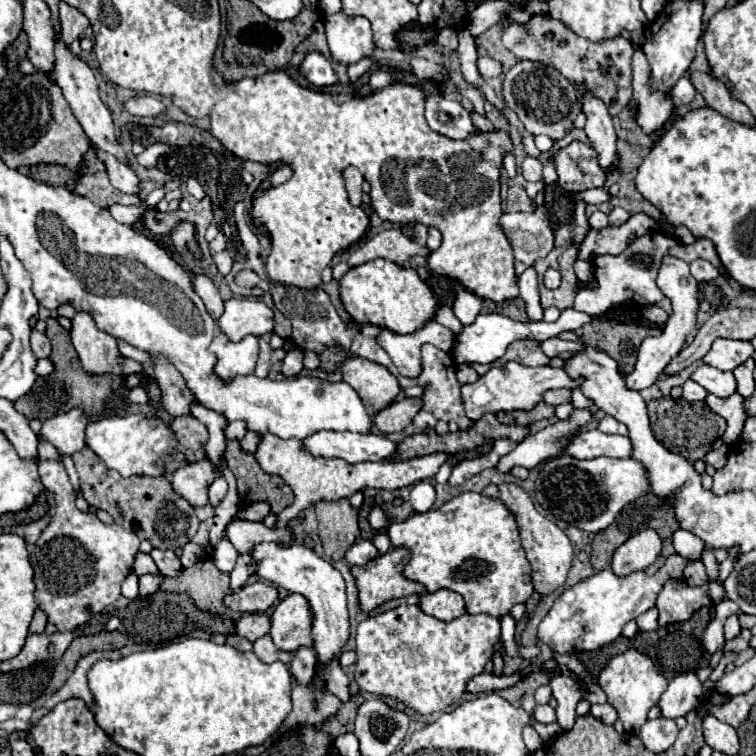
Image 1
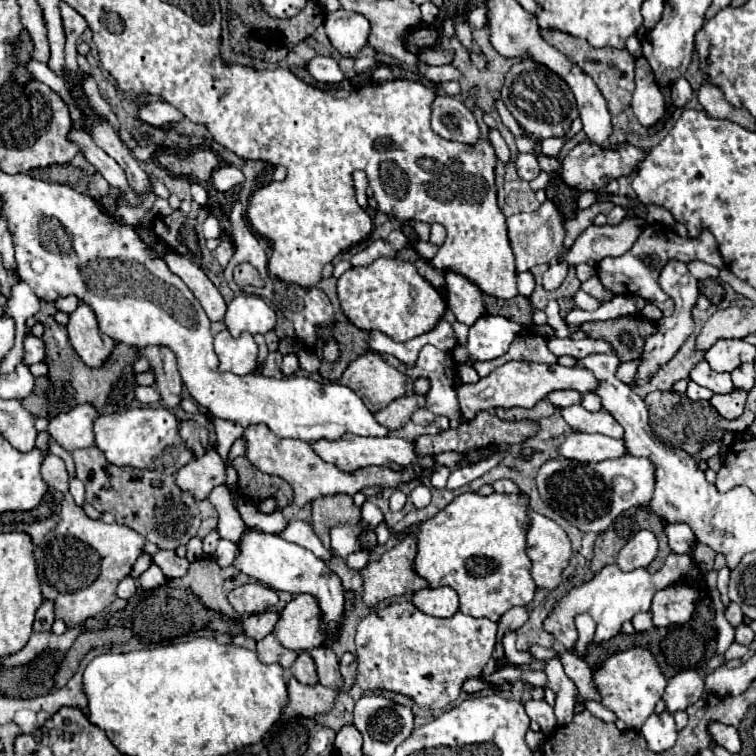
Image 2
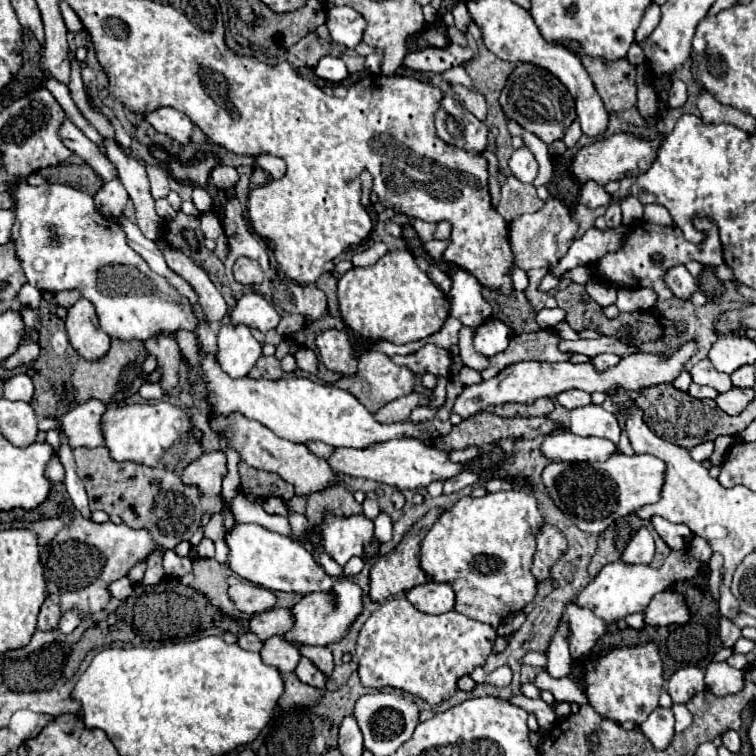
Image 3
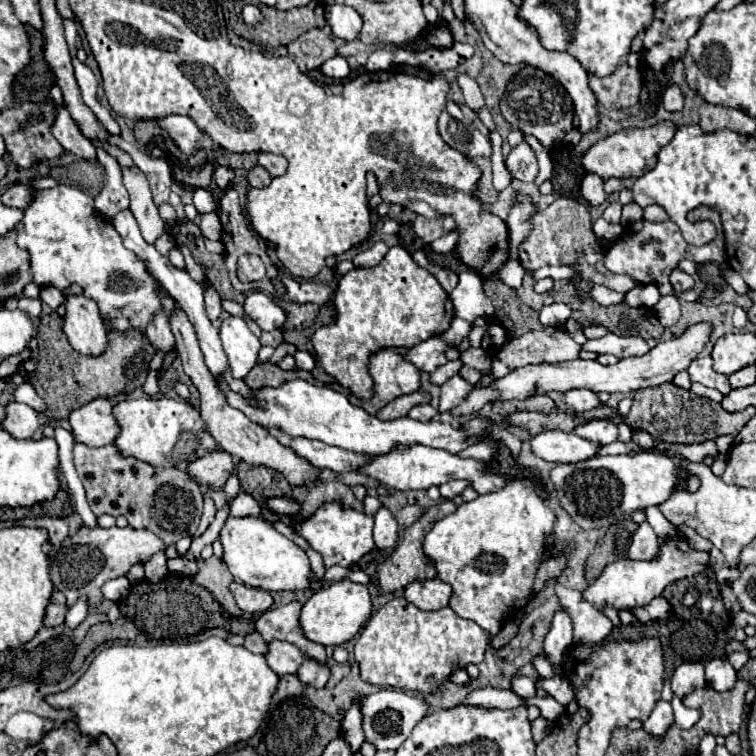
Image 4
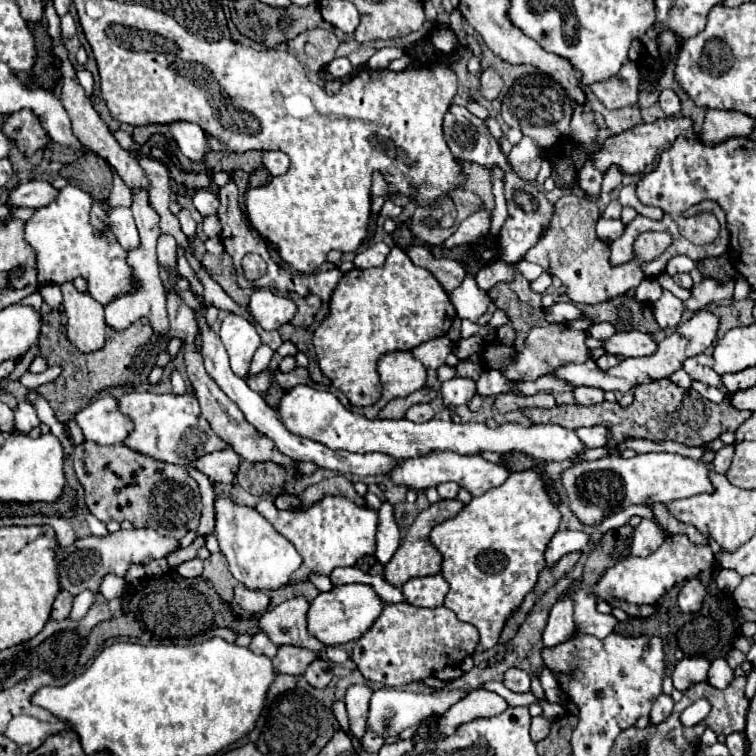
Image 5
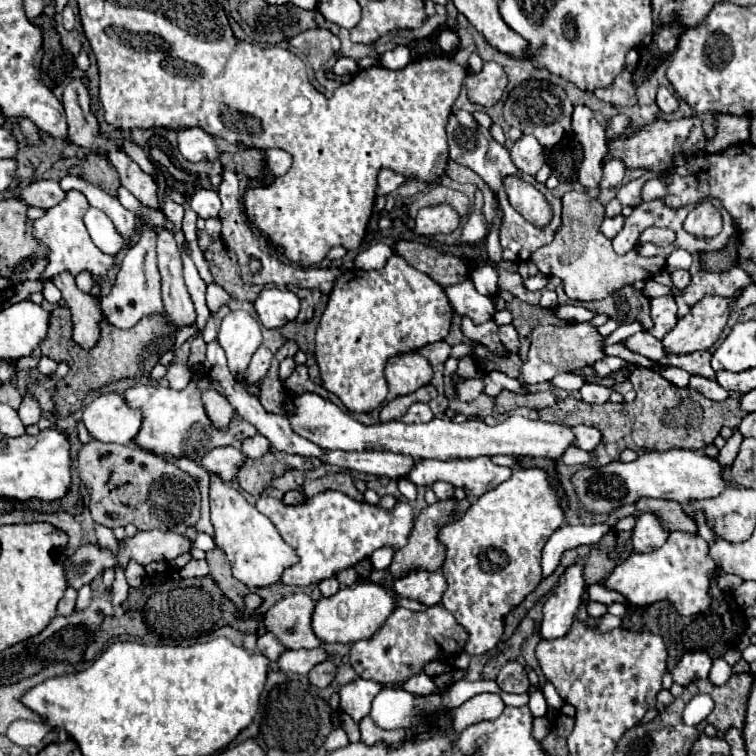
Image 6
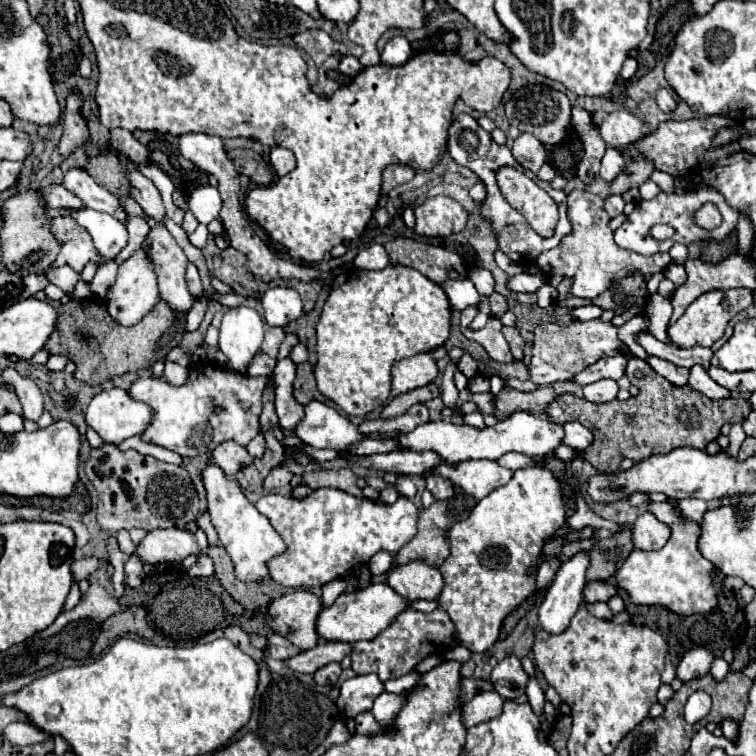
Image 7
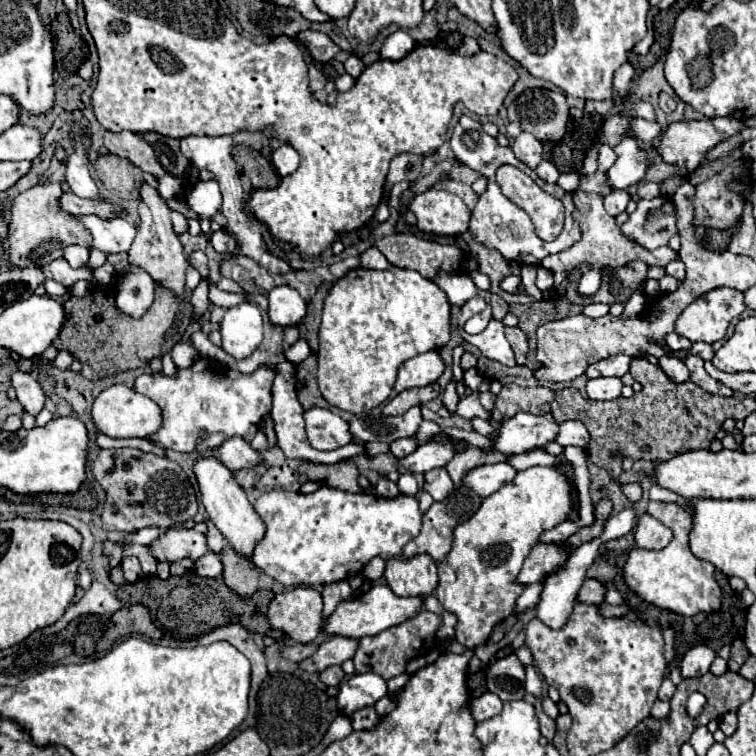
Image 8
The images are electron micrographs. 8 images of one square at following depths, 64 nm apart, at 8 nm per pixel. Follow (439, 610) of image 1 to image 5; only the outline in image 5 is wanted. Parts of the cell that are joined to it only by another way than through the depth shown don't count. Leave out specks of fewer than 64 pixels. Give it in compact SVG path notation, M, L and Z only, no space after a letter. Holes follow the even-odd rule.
M436 574L436 576L424 576L424 578L410 578L402 586L402 594L408 604L420 606L420 608L436 608L444 604L448 588L450 588L448 582L440 574Z

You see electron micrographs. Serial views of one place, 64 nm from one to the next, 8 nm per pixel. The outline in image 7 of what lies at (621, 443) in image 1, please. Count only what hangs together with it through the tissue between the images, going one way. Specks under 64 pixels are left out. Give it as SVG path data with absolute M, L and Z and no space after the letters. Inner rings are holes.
M318 400L304 406L304 418L296 424L296 434L312 448L332 450L346 450L366 438L346 416ZM514 412L512 416L500 420L496 426L486 426L486 428L474 428L468 424L452 424L448 420L438 420L438 422L426 422L414 428L412 432L404 434L400 432L396 438L398 446L404 450L414 450L414 452L426 452L432 450L436 452L444 462L462 462L462 460L498 460L506 452L518 452L526 456L546 456L554 454L554 450L562 444L564 428L560 424L554 424L546 418L532 416L528 412Z

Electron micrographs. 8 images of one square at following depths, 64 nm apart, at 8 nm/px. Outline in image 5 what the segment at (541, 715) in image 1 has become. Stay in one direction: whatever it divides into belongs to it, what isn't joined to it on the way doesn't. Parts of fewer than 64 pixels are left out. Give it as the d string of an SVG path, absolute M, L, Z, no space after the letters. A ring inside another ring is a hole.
M478 688L468 692L458 704L454 704L454 708L450 708L450 712L446 712L442 716L442 720L438 722L438 730L432 732L430 736L436 738L440 734L454 734L456 726L470 722L474 718L490 718L496 716L500 712L504 712L508 708L508 702L490 690Z

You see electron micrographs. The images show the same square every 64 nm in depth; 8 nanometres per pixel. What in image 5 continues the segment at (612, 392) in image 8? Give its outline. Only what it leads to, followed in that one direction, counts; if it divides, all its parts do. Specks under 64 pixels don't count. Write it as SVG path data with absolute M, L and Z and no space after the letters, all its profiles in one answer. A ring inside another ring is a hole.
M580 386L574 388L574 400L578 406L592 406L592 404L600 404L604 402L604 392L598 388L588 388L588 386Z

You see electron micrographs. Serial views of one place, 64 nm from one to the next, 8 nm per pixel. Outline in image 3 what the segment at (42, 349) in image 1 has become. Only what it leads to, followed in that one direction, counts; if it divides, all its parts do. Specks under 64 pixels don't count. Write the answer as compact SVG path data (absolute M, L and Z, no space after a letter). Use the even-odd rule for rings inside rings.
M24 340L24 342L20 344L18 352L12 354L10 358L6 358L2 366L8 368L8 370L12 370L12 368L16 368L16 366L30 366L30 364L34 364L34 360L38 358L38 354L40 354L38 344L32 342L32 340Z

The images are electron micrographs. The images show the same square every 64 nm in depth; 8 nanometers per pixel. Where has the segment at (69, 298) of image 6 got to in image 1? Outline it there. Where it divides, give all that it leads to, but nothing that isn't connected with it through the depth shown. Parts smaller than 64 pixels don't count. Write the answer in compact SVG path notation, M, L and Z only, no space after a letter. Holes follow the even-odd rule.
M76 312L70 336L86 374L128 376L142 370L140 362L124 358L120 354L116 338L98 330L88 312Z

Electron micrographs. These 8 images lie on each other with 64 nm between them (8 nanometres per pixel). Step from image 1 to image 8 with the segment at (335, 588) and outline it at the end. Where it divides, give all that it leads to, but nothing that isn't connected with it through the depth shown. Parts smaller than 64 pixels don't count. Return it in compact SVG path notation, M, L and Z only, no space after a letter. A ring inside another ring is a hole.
M202 458L202 460L198 460L196 466L194 466L194 472L196 472L198 484L200 484L202 502L206 506L206 512L208 512L210 520L222 532L224 540L234 548L234 552L238 556L252 560L252 554L254 554L256 544L266 534L266 524L256 514L254 506L248 502L242 486L234 480L232 472L224 464L220 464L216 458Z

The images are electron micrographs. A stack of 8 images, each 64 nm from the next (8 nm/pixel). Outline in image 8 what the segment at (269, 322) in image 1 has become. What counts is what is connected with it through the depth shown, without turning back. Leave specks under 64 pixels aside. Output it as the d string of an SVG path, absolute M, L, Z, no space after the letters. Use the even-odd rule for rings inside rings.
M290 286L272 288L268 294L268 320L276 326L290 326L304 318L306 302L298 294L298 290Z

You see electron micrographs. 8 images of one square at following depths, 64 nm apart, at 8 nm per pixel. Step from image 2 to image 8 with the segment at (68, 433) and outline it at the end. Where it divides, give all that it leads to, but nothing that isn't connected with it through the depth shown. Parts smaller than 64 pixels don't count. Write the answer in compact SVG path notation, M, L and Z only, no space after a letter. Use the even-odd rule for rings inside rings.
M116 384L102 390L98 398L92 402L90 414L92 414L94 426L110 438L134 438L134 436L146 438L152 432L156 432L162 424L160 408L148 396L142 396L124 384Z

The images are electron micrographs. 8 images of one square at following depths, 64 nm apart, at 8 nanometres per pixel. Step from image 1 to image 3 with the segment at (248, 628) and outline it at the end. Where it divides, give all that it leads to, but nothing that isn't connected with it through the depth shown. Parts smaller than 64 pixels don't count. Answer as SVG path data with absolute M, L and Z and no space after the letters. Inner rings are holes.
M272 608L250 618L250 632L256 634L262 642L270 636L282 636L292 626L292 614L288 608Z

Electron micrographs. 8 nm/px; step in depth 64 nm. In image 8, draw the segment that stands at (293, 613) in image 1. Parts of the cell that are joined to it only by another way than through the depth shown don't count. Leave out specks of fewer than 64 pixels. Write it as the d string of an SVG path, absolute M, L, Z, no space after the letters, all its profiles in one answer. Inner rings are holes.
M374 584L368 592L360 594L358 598L352 600L344 600L336 606L336 610L324 618L322 622L322 632L330 634L330 636L346 636L346 638L364 638L364 636L376 636L382 630L396 626L400 622L404 622L406 618L416 616L422 610L422 598L402 598L396 596L390 586L386 584Z

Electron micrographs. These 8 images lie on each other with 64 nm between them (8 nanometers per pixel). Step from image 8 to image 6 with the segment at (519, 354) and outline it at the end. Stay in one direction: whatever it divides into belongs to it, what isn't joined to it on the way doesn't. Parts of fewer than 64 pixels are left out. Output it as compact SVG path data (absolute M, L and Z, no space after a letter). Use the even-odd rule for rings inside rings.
M512 324L500 326L500 328L498 328L498 336L500 336L502 344L504 344L510 352L518 352L518 332L514 330Z

